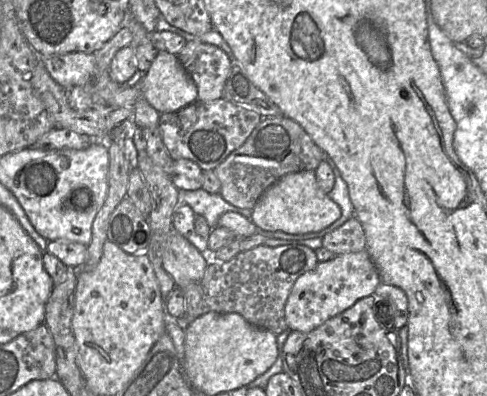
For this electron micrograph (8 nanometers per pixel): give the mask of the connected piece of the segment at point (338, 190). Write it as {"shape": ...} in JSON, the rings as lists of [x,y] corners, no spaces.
{"shape":[[[324,153],[323,160],[327,161],[327,163],[332,168],[335,176],[334,187],[328,193],[328,196],[339,205],[341,209],[341,216],[331,225],[317,232],[290,234],[284,231],[261,231],[266,236],[266,238],[291,239],[292,241],[304,240],[316,237],[322,239],[324,235],[337,229],[349,218],[354,216],[354,207],[350,200],[347,183],[342,178],[341,173],[338,167],[336,166],[335,162],[328,154]]]}

